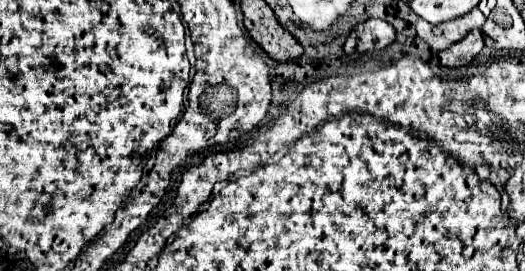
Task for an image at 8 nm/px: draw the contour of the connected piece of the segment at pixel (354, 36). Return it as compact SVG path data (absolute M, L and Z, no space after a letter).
M367 19L355 25L347 39L347 49L351 51L377 51L385 49L395 41L395 29L381 19Z

